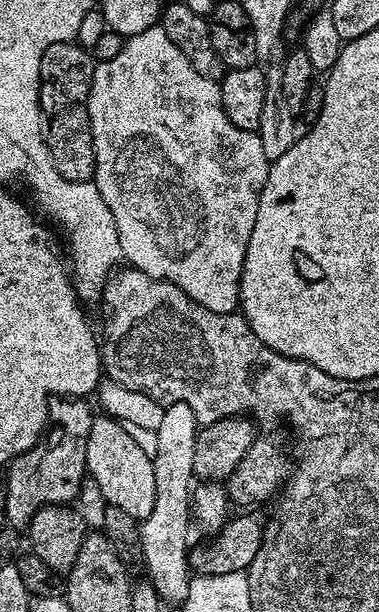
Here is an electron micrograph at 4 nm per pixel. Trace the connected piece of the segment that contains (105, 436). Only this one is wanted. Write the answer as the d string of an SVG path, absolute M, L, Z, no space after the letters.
M93 418L90 437L86 445L86 471L104 494L103 502L126 510L137 520L148 518L156 504L156 478L153 459L146 457L141 446L122 429L119 419Z

